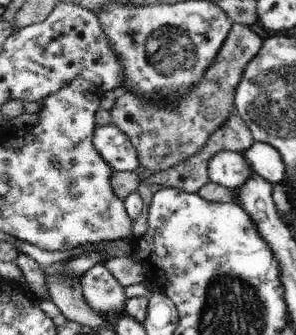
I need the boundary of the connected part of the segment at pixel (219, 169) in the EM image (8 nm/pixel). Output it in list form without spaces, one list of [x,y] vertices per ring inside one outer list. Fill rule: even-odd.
[[[218,151],[208,163],[208,179],[214,184],[236,190],[250,175],[252,169],[239,152]]]

